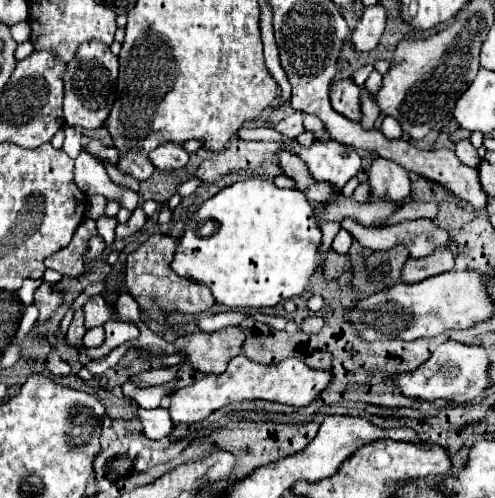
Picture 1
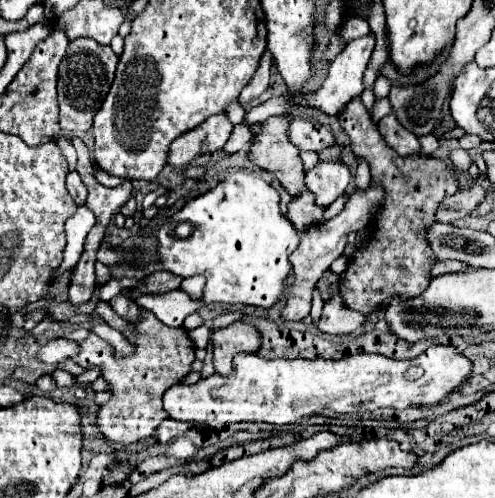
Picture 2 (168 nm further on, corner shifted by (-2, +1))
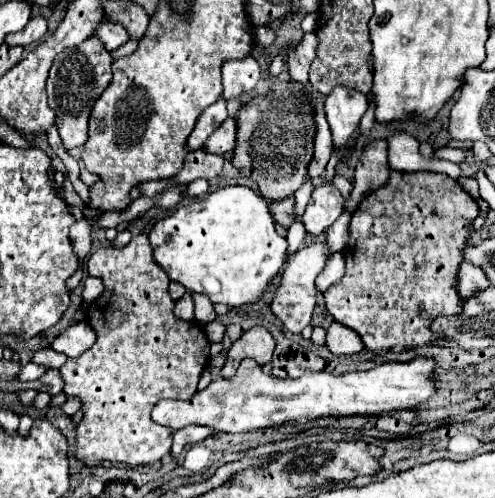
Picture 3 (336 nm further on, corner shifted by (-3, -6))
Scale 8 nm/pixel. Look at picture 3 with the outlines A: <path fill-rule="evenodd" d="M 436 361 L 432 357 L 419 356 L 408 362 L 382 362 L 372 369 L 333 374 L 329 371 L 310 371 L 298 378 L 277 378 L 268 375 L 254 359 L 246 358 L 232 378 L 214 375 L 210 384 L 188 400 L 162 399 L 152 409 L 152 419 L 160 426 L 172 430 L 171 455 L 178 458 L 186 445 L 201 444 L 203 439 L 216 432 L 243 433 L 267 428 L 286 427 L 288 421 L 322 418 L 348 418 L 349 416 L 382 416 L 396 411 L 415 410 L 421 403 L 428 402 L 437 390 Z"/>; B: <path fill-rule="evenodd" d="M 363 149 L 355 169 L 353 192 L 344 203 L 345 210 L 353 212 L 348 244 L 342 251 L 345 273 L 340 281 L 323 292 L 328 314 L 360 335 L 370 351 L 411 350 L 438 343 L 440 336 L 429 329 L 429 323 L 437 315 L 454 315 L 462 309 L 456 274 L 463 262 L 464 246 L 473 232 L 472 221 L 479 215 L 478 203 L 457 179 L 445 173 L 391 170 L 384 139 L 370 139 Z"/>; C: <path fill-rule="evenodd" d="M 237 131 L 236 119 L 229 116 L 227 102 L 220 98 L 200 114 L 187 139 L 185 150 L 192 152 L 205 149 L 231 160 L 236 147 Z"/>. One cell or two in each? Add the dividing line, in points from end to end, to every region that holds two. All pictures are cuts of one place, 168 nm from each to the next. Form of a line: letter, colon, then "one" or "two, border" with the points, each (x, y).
A: two, border (172, 432), (187, 424), (209, 426), (215, 432)
B: two, border (390, 169), (385, 182), (371, 190), (359, 202), (353, 212)
C: two, border (229, 116), (207, 138), (204, 148)

